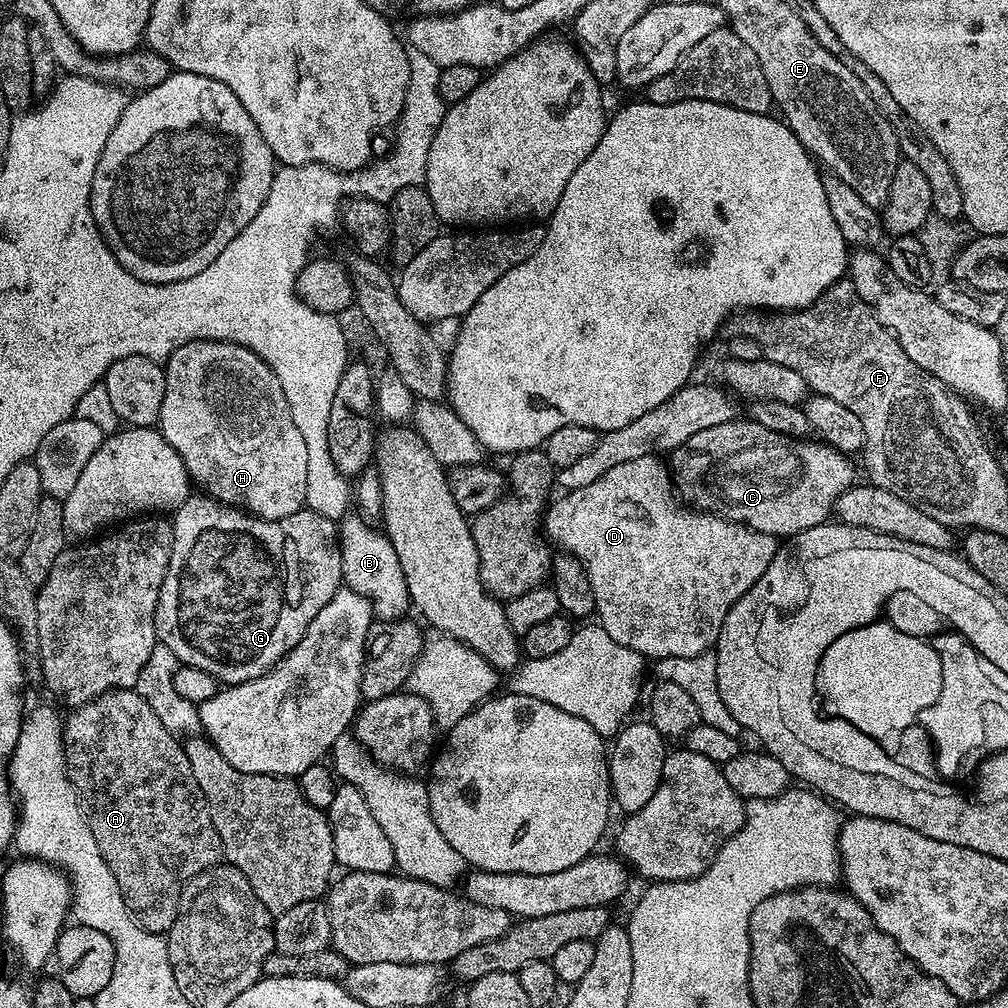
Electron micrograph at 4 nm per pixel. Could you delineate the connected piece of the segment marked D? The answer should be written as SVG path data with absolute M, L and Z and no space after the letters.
M659 455L647 456L634 458L634 462L622 462L622 466L614 466L614 470L609 470L606 474L602 474L602 478L590 482L590 486L582 486L582 490L560 494L556 501L553 499L547 505L542 519L543 535L553 545L556 543L561 553L578 558L582 562L590 578L590 586L594 586L595 615L598 617L600 627L606 630L606 634L610 634L610 638L614 638L614 642L634 650L652 662L662 658L694 658L698 654L715 649L716 639L722 630L722 622L726 622L726 614L730 614L734 602L738 602L738 598L742 598L742 594L746 594L746 590L750 590L750 586L754 586L754 582L758 582L762 574L766 574L766 566L770 566L778 547L775 536L762 534L758 530L747 528L744 524L736 524L733 520L713 516L710 512L693 510L685 506L674 495L669 465L665 461L663 464L660 460L663 459Z

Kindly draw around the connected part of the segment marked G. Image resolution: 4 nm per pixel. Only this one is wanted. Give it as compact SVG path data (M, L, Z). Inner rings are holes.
M207 494L189 495L188 501L176 509L171 517L172 521L172 549L170 550L170 566L166 570L166 578L162 582L162 590L158 594L156 607L156 639L159 643L170 646L174 650L180 664L189 664L198 670L206 670L221 685L241 684L247 680L258 678L276 666L295 644L306 634L310 622L314 622L314 614L334 598L334 594L342 587L342 554L340 553L340 538L335 523L322 514L314 514L301 510L290 514L290 518L281 520L260 520L247 511L222 504L213 500Z

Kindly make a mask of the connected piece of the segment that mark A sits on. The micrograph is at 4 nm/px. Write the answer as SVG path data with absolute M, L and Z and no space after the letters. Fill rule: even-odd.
M114 688L90 702L86 702L81 708L71 709L63 721L63 737L68 777L80 798L84 817L88 819L90 826L90 834L94 834L94 842L98 842L98 850L102 854L102 858L106 858L106 866L110 866L110 870L118 882L118 890L122 890L122 898L126 902L130 914L146 931L166 934L174 926L174 918L178 914L180 895L184 885L189 880L193 880L199 872L216 867L222 860L218 830L214 830L214 822L210 818L210 806L206 802L202 786L198 786L198 781L194 779L194 770L190 770L190 762L184 753L183 743L170 730L166 730L166 726L162 726L162 722L158 722L158 714L154 714L154 710L150 710L150 706L146 706L146 702L131 688ZM120 716L128 716L128 736L124 733L124 724L120 721Z

